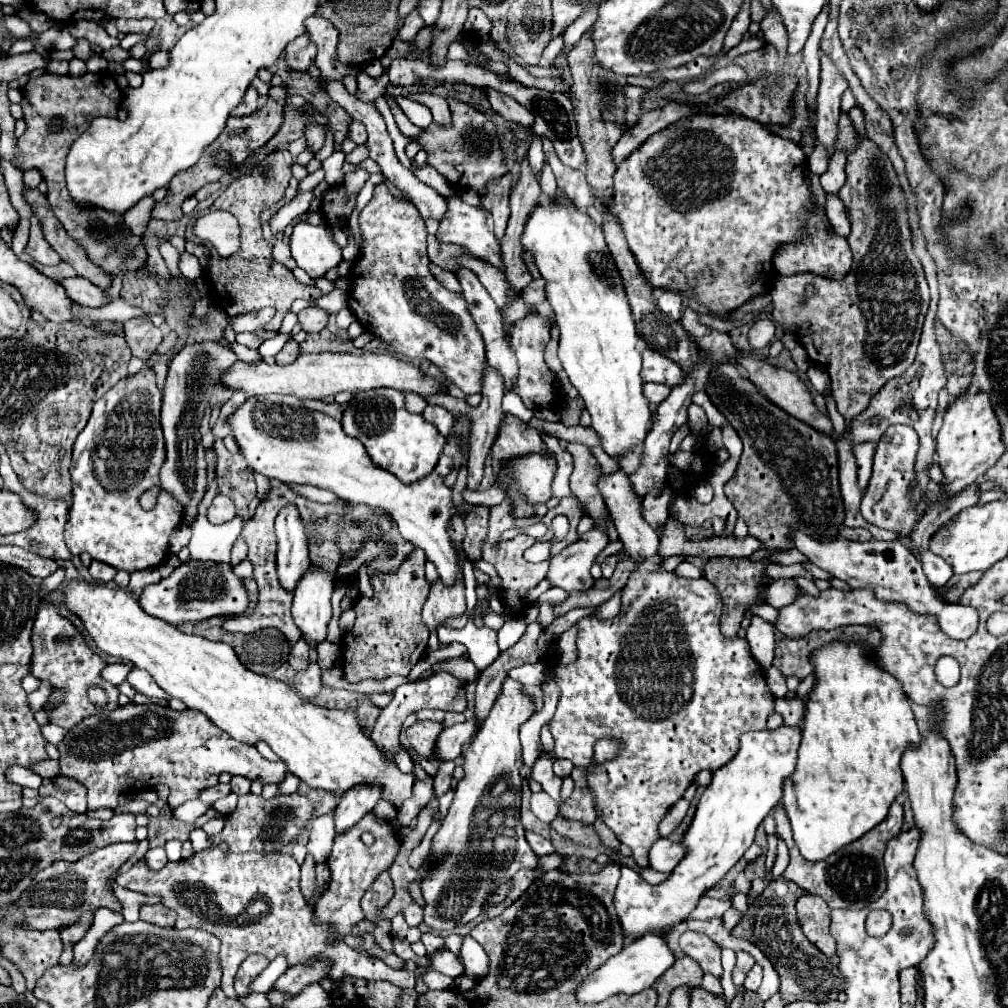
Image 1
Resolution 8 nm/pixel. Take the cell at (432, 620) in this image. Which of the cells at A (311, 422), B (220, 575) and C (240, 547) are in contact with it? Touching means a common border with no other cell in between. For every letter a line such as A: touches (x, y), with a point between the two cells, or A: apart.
A: touches (448, 586)
B: apart
C: apart

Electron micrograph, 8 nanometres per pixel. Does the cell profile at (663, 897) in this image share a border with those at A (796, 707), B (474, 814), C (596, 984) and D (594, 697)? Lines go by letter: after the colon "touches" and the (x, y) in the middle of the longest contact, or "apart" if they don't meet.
A: touches (792, 725)
B: apart
C: touches (647, 933)
D: touches (738, 746)

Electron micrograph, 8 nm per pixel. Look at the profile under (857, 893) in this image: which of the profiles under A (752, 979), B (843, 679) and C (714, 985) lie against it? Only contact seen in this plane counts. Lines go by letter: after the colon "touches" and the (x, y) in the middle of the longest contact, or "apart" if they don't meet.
A: apart
B: touches (838, 849)
C: apart

